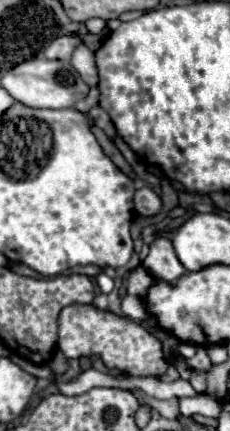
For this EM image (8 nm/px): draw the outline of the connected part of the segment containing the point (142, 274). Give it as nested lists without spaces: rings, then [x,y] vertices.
[[[138,266],[138,268],[132,272],[132,276],[130,276],[130,282],[128,282],[128,294],[136,294],[136,296],[144,298],[146,292],[148,292],[148,288],[150,288],[150,284],[152,284],[150,274],[148,274],[142,266]]]

